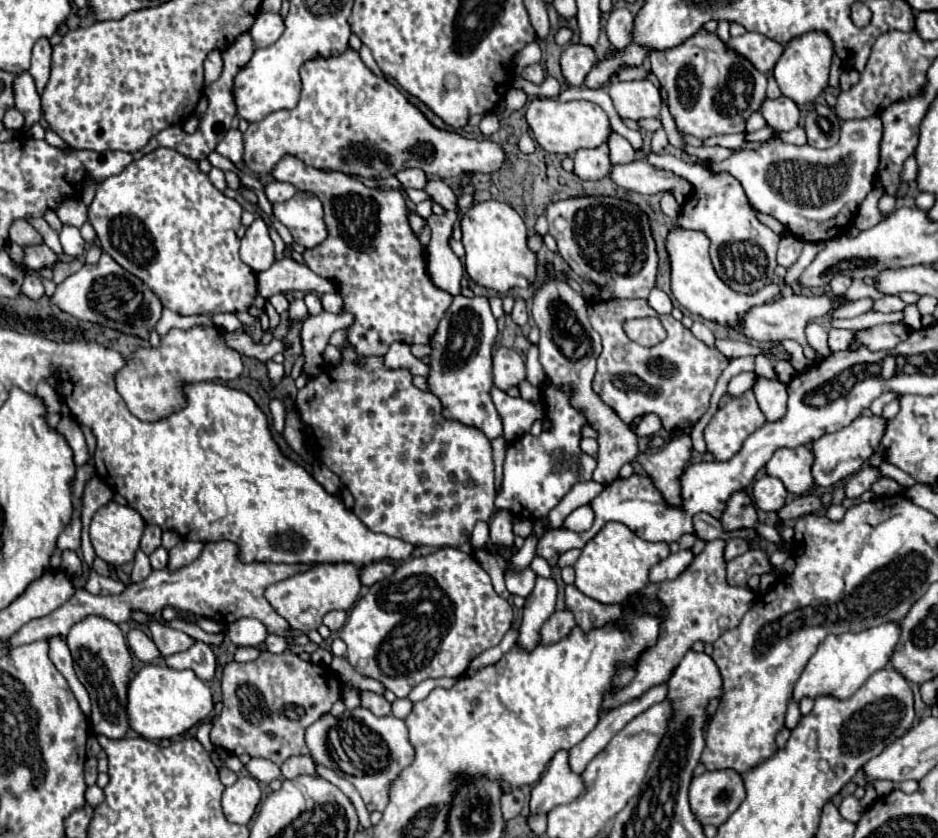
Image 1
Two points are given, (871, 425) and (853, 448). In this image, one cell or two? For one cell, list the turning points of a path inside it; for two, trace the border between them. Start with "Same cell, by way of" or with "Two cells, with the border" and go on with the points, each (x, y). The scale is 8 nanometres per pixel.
Same cell, by way of (864, 435)

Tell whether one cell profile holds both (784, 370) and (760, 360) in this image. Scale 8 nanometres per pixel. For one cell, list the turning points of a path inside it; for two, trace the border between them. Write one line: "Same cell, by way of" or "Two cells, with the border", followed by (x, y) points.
Two cells, with the border (776, 357), (774, 369), (776, 370), (778, 380)

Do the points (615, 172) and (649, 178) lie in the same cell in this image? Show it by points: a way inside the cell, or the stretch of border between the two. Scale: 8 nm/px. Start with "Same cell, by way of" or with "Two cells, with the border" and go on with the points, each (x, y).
Same cell, by way of (632, 180)

